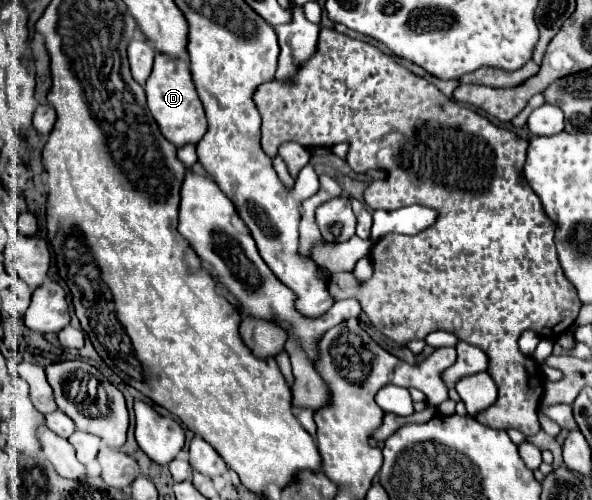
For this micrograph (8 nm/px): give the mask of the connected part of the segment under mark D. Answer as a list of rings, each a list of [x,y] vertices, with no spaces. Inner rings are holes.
[[[156,52],[154,68],[146,82],[146,96],[148,96],[148,108],[154,120],[158,122],[160,132],[172,144],[176,144],[176,148],[184,144],[198,144],[200,136],[204,136],[206,132],[206,116],[192,80],[192,72],[184,60],[174,60],[166,54]]]

